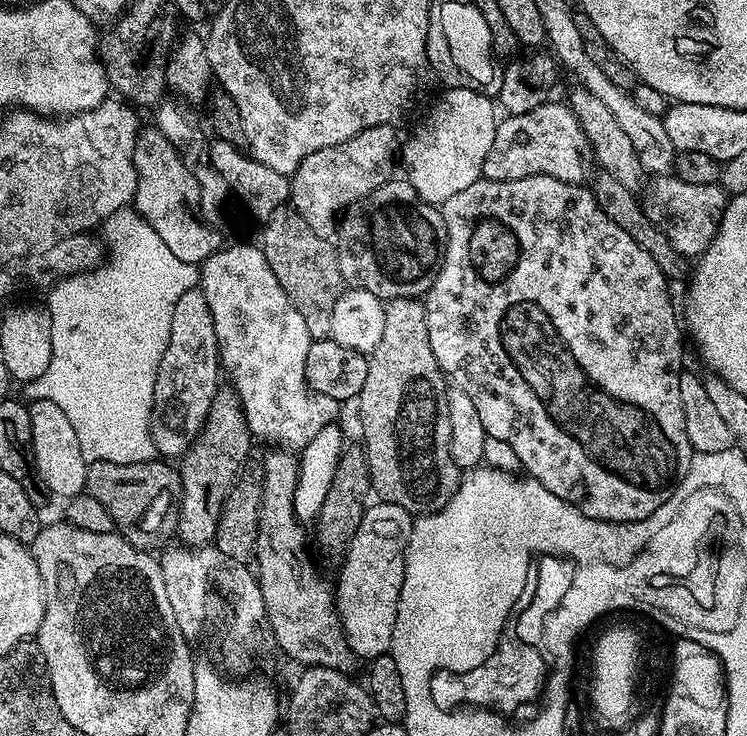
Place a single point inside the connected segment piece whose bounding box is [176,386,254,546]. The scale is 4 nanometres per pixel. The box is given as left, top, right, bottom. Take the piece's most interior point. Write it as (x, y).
(211, 465)

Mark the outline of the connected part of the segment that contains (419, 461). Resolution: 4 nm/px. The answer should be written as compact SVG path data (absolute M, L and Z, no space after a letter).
M394 298L385 303L384 313L386 323L382 326L382 342L378 342L368 356L366 382L358 397L360 432L364 435L362 447L370 466L372 491L382 504L402 506L402 510L413 514L436 512L460 489L462 479L462 469L450 454L450 388L434 358L434 350L430 350L423 299Z

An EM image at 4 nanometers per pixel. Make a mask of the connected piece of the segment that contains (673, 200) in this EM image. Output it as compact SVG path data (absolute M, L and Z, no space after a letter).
M675 174L657 175L649 179L642 192L646 218L650 218L650 222L654 222L654 226L666 234L666 238L670 238L670 246L674 246L678 254L689 258L699 258L712 245L729 199L729 193L719 183L698 185L684 182Z

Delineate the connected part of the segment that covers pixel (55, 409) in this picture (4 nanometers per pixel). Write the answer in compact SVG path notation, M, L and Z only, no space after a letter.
M35 397L29 403L28 413L31 424L31 448L35 458L35 469L43 482L45 491L62 497L62 500L72 499L85 491L88 462L81 454L78 434L70 423L70 418L63 413L53 399Z

